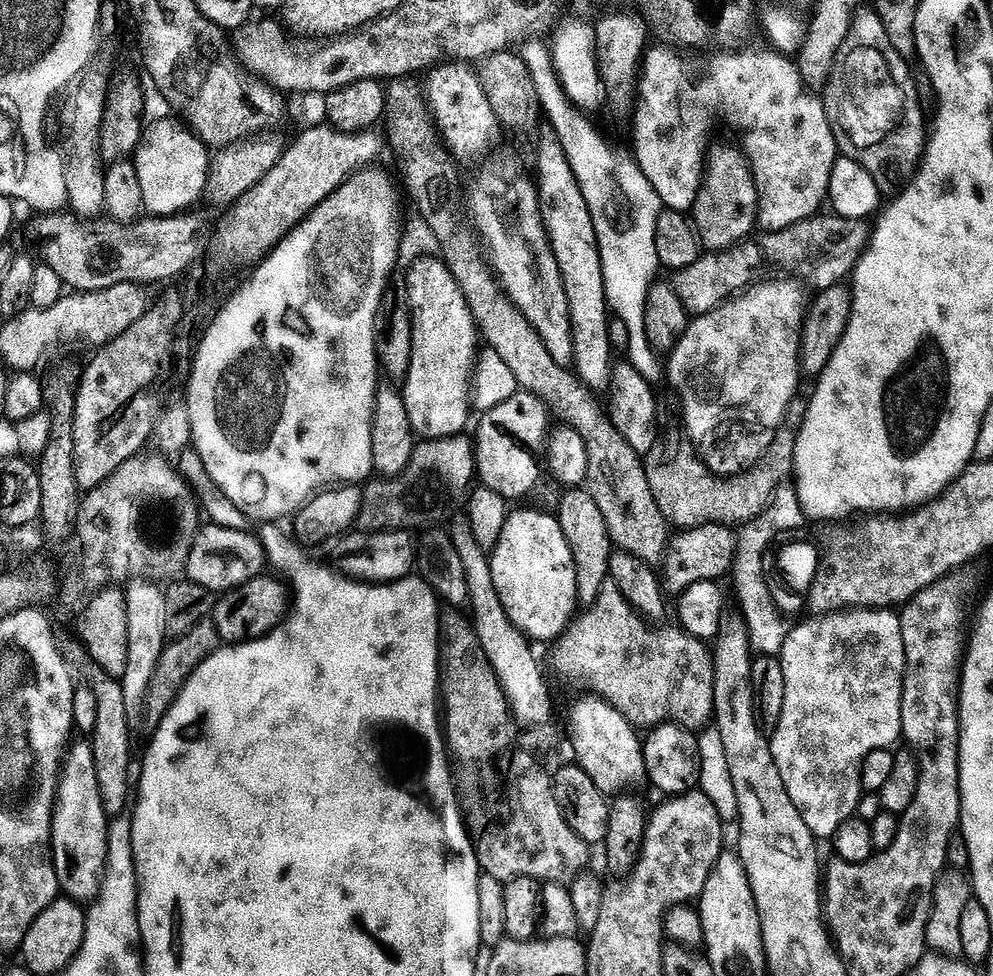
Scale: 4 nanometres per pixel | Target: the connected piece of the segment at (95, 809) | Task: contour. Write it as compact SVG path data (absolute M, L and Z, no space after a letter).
M88 742L72 744L62 764L56 811L52 813L50 856L52 852L56 880L64 891L61 893L80 906L96 899L107 866L110 816L104 813L104 803L106 797L96 774L93 745Z

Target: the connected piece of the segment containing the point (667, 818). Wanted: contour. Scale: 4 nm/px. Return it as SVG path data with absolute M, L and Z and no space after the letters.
M701 790L683 792L663 802L665 804L656 813L652 812L647 821L639 860L630 874L636 877L636 892L640 892L640 888L652 888L652 904L664 900L664 905L671 909L683 900L699 901L704 893L709 874L722 851L722 821Z

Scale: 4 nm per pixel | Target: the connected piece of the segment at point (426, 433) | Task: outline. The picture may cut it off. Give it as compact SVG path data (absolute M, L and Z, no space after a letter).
M424 256L408 268L404 276L404 296L408 299L406 309L411 316L412 357L404 381L402 403L408 415L409 426L417 437L444 440L459 437L468 424L470 393L473 391L474 369L478 361L478 329L467 299L451 270L440 258L431 260Z

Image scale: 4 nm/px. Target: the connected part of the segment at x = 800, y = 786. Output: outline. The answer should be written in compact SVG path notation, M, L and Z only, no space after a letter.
M843 610L834 612L829 616L823 616L820 619L812 618L807 622L809 624L804 624L801 628L793 627L789 631L786 642L778 655L778 667L785 680L785 701L782 705L781 720L777 724L776 732L770 737L770 743L772 757L790 802L794 804L802 822L810 829L817 841L824 842L827 836L827 840L835 837L839 828L847 820L851 820L857 815L856 807L860 804L860 796L862 797L860 767L863 766L863 760L872 751L891 749L892 743L901 739L902 690L904 689L904 671L906 670L906 650L902 646L902 626L899 615L892 610Z

